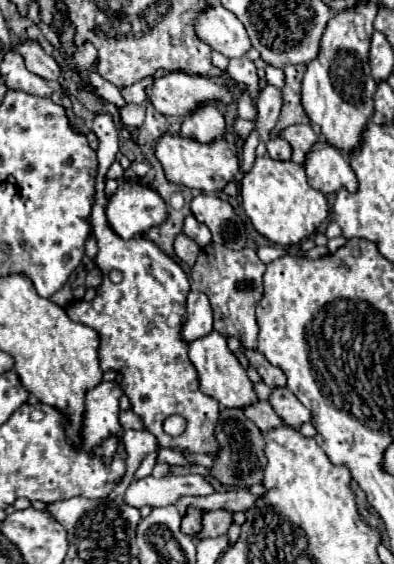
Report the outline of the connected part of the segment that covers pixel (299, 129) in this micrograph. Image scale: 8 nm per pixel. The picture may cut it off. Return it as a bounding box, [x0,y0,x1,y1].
[280,125,320,165]

